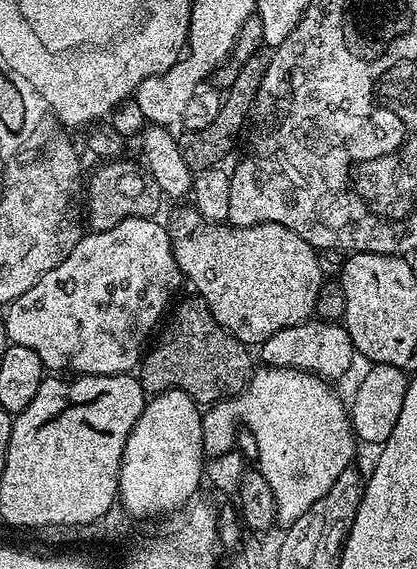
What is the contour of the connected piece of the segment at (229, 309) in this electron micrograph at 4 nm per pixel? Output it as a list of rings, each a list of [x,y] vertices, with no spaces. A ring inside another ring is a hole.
[[[195,207],[188,209],[180,209],[173,215],[170,220],[170,232],[172,234],[172,250],[174,251],[174,259],[178,263],[181,274],[185,278],[192,280],[192,285],[200,300],[208,304],[208,310],[214,315],[214,319],[218,319],[218,323],[230,335],[234,335],[238,340],[243,341],[249,347],[259,347],[263,341],[270,339],[270,335],[274,335],[278,331],[282,331],[291,325],[300,325],[302,322],[309,320],[315,314],[315,300],[318,299],[319,289],[325,283],[326,274],[320,266],[317,250],[313,249],[310,243],[306,243],[306,239],[302,239],[294,231],[290,231],[286,227],[282,227],[278,223],[262,223],[261,225],[251,225],[250,227],[238,227],[228,223],[212,224],[206,221],[202,214]]]

